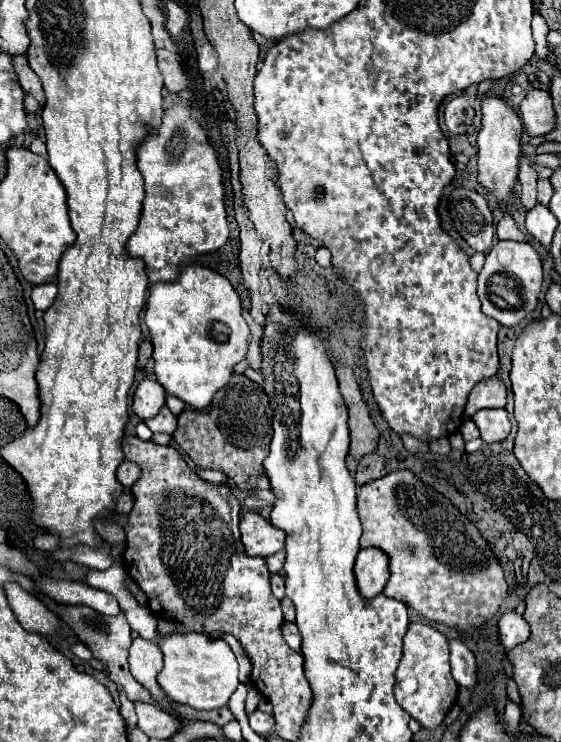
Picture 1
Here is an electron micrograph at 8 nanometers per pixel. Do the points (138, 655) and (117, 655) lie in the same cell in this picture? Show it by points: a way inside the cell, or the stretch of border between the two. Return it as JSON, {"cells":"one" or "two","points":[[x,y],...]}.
{"cells":"two","points":[[132,640],[128,651],[128,665],[131,674],[143,686],[145,686],[145,688],[149,689],[149,692],[153,695],[153,698],[158,703]]}

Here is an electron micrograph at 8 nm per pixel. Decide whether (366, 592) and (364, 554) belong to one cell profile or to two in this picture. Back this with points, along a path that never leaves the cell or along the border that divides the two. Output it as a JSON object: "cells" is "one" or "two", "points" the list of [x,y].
{"cells":"one","points":[[358,572]]}

